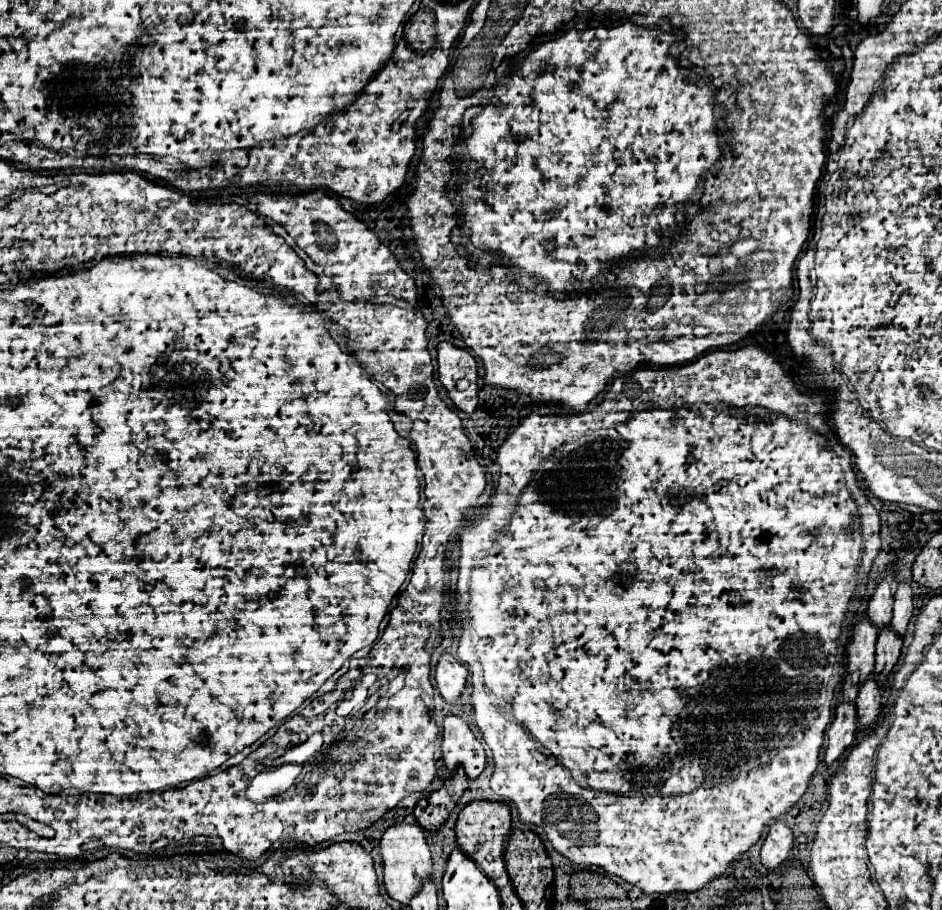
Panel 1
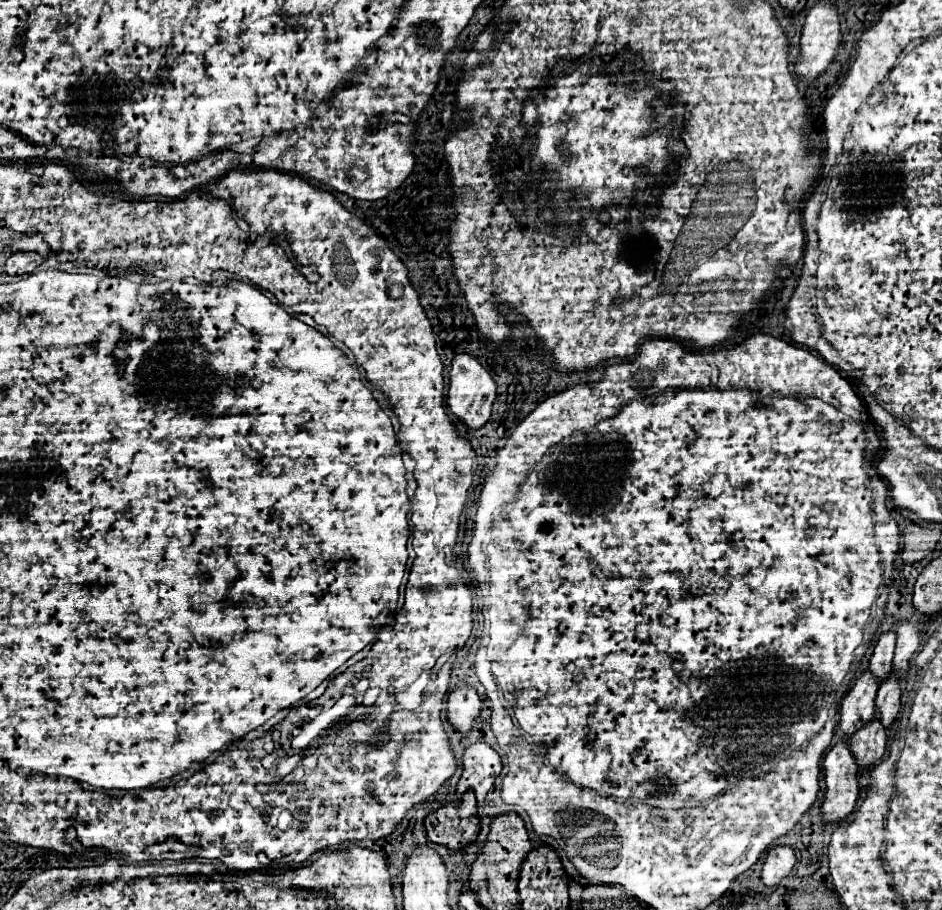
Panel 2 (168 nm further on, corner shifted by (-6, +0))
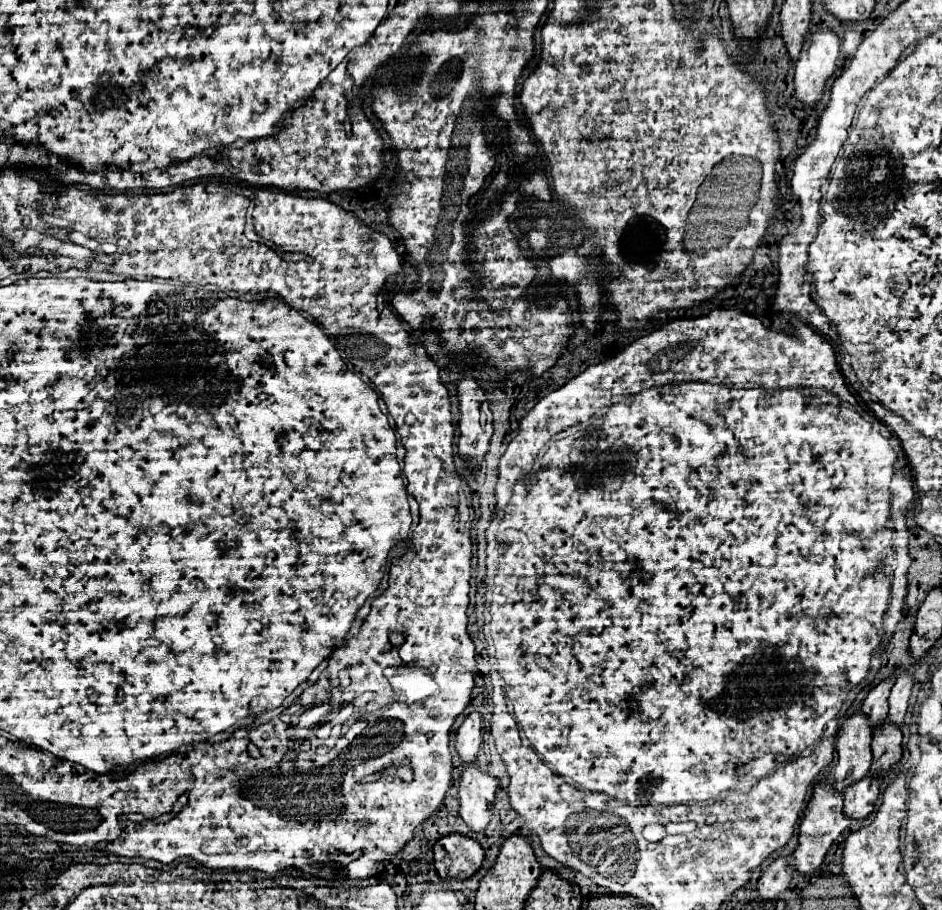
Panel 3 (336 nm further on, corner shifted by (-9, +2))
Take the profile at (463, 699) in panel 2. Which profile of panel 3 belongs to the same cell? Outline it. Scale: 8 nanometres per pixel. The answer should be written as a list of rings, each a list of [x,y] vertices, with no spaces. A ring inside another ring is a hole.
[[[473,711],[471,715],[465,717],[463,725],[457,731],[455,749],[461,755],[461,759],[467,761],[467,763],[471,763],[475,759],[475,755],[479,753],[479,747],[481,747],[481,727],[483,727],[481,713]]]

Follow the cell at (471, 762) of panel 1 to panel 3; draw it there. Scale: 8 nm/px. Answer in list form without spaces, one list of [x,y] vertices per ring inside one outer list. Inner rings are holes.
[[[469,765],[459,783],[459,815],[471,831],[485,831],[495,801],[499,779],[483,773],[479,767]]]

